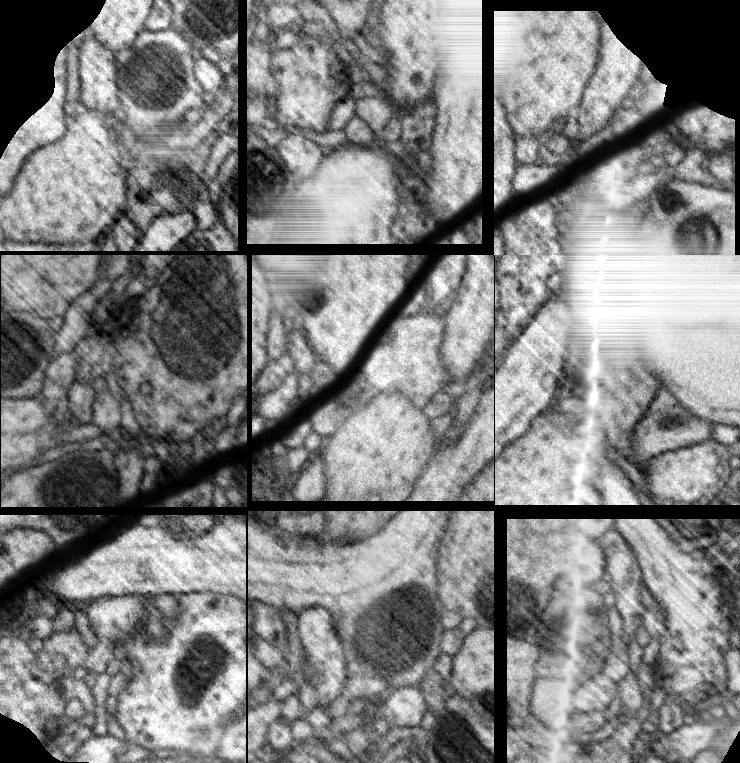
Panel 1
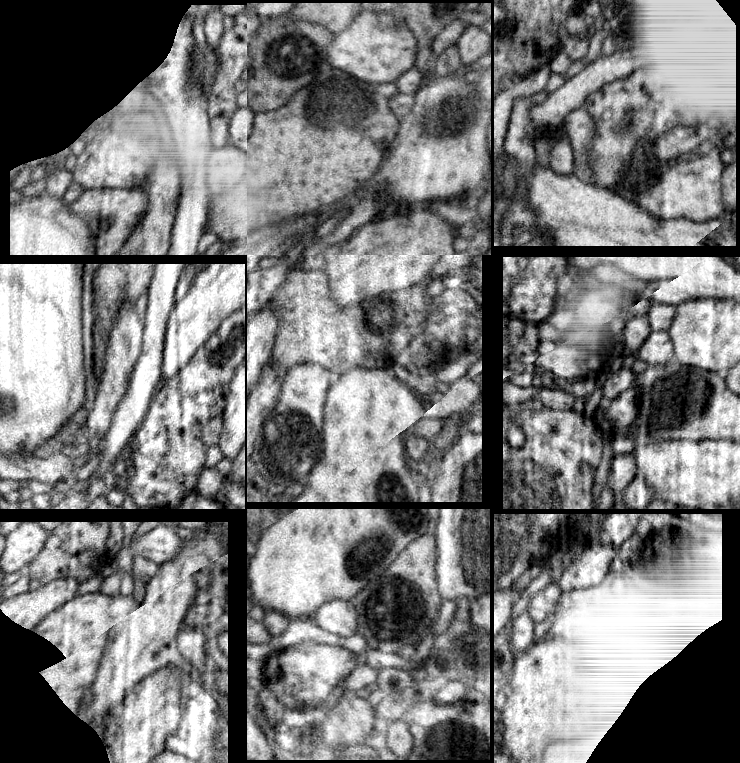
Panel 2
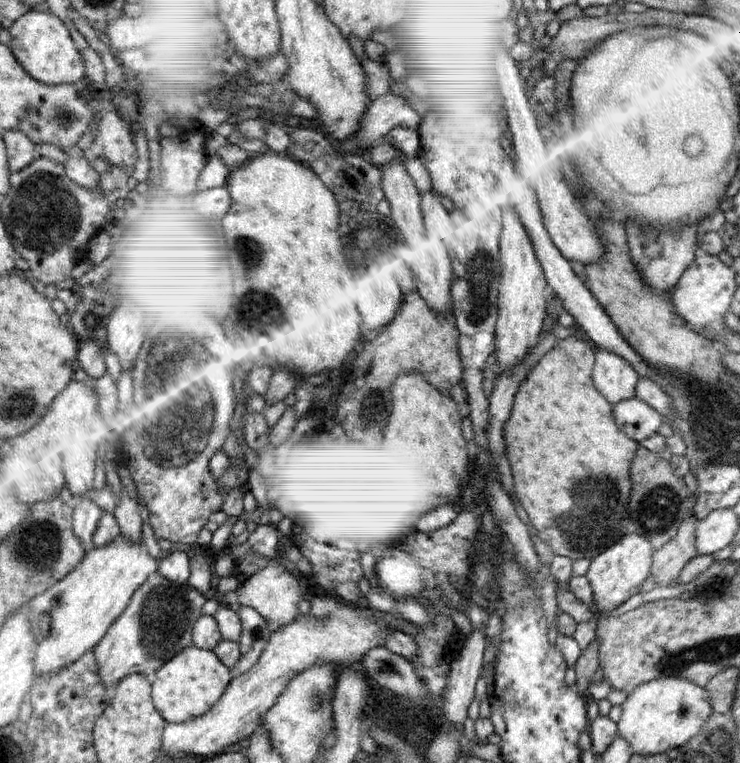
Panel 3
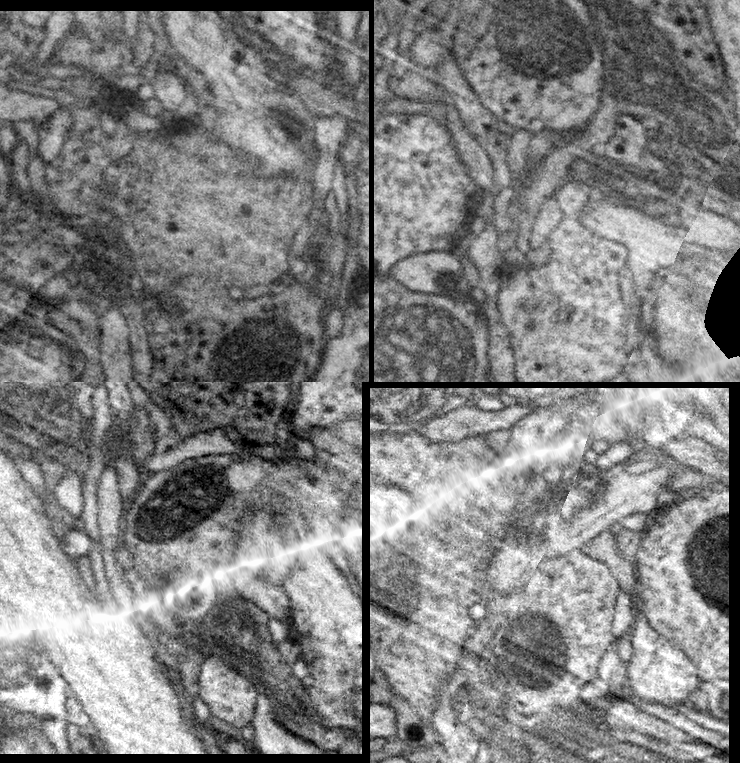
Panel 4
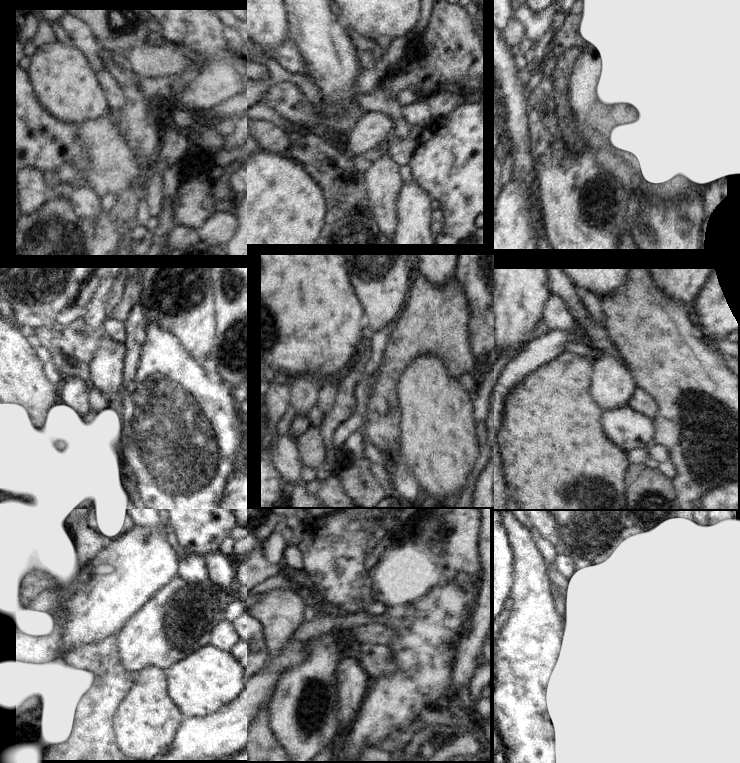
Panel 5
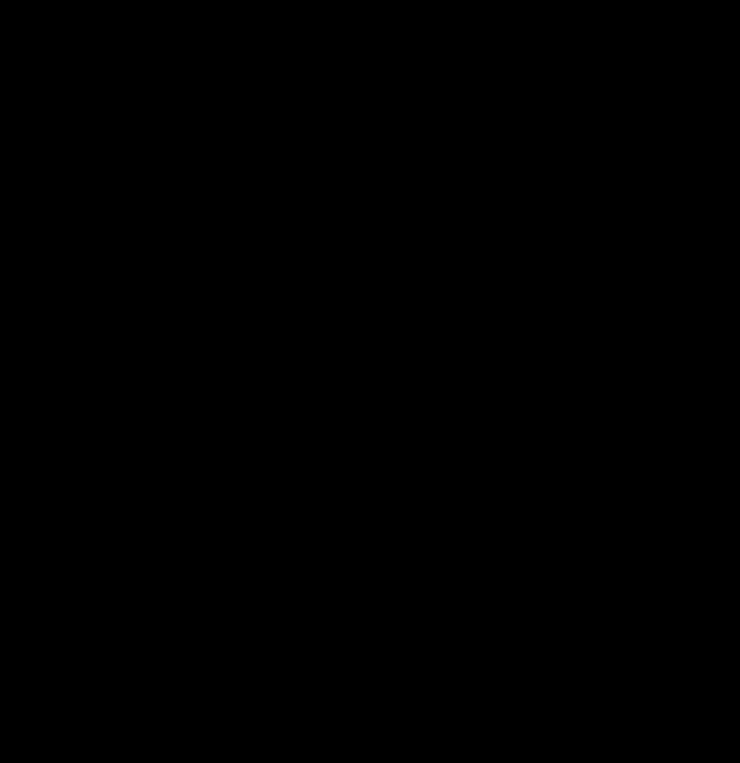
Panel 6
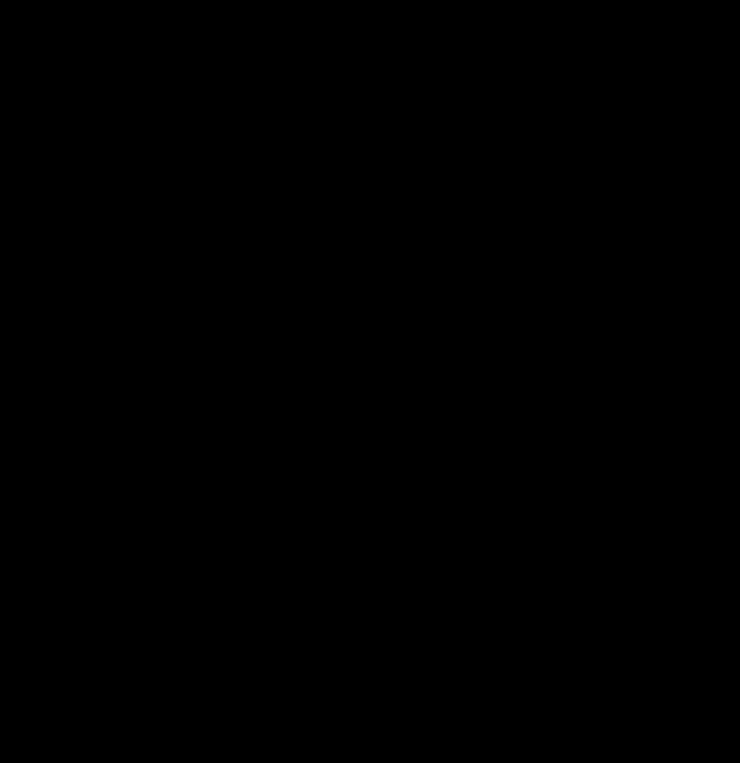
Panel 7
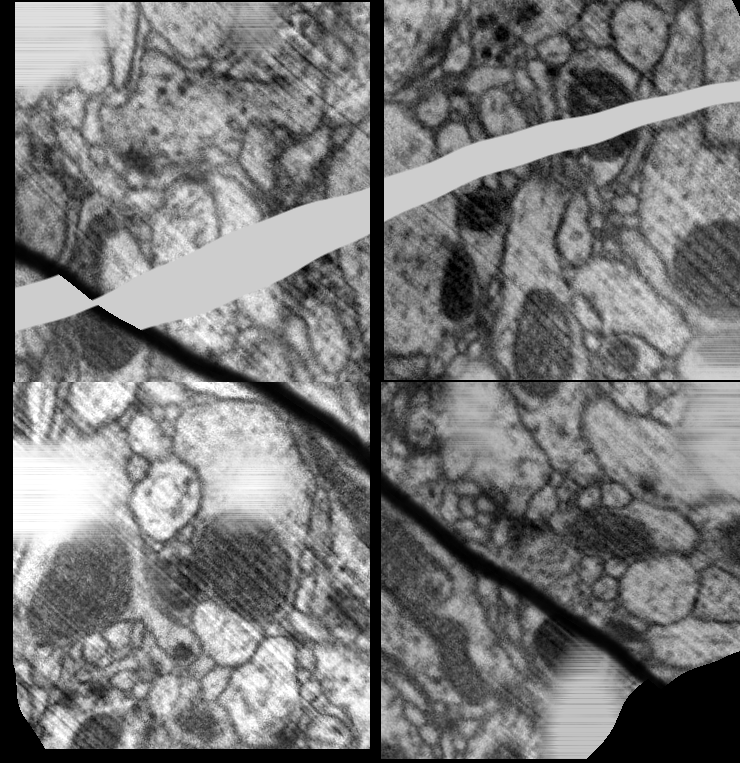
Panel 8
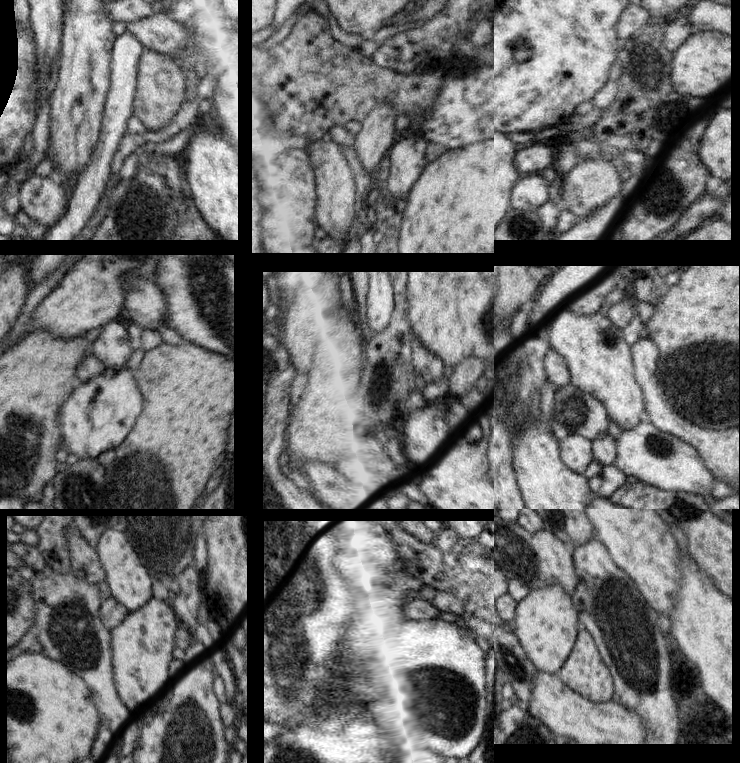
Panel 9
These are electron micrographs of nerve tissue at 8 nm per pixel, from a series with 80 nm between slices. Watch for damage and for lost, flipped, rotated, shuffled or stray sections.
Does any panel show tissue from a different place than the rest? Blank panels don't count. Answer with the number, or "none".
4

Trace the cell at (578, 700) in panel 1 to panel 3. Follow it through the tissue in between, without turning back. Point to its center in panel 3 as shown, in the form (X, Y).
(715, 533)

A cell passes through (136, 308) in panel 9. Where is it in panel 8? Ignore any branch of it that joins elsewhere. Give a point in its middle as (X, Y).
(161, 388)

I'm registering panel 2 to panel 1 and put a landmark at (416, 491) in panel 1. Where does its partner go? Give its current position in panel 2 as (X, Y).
(378, 213)

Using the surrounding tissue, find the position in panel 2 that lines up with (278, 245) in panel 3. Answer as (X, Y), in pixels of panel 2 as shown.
(333, 541)

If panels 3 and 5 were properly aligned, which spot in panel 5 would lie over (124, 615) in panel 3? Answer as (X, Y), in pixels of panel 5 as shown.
(140, 611)

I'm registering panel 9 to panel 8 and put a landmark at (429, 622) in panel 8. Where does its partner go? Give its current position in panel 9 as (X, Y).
(282, 625)

